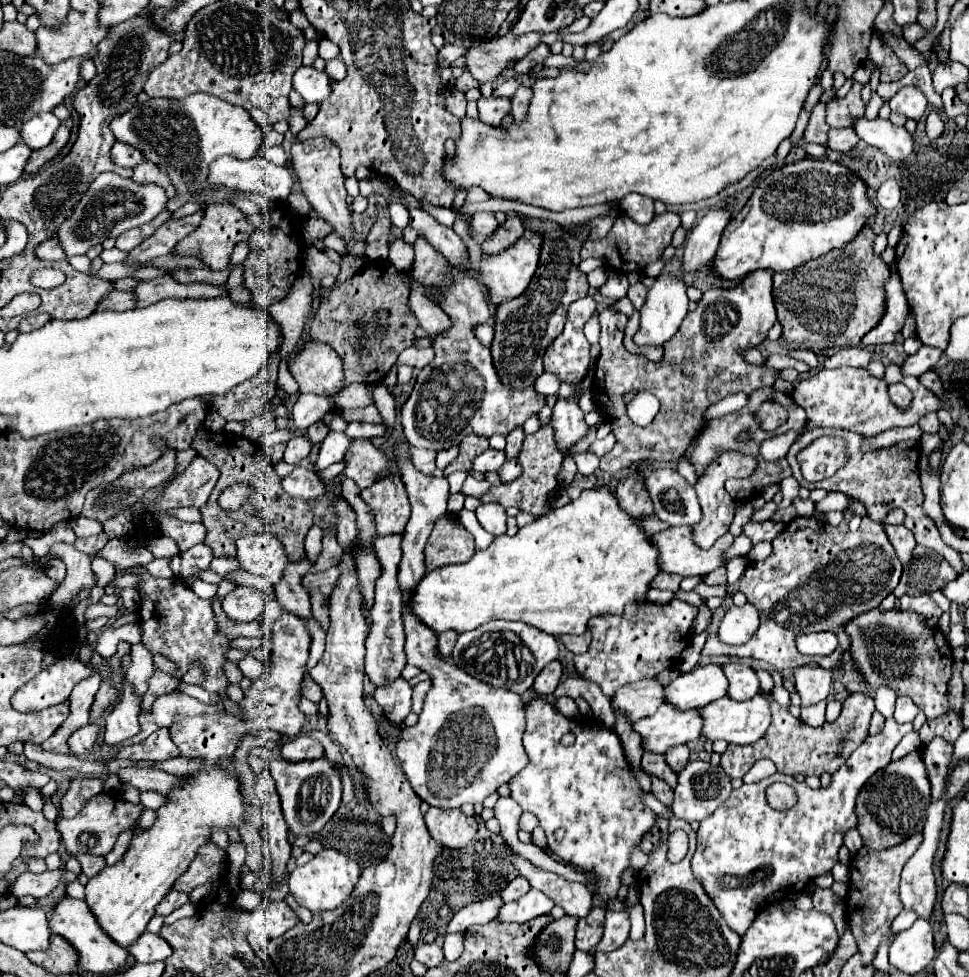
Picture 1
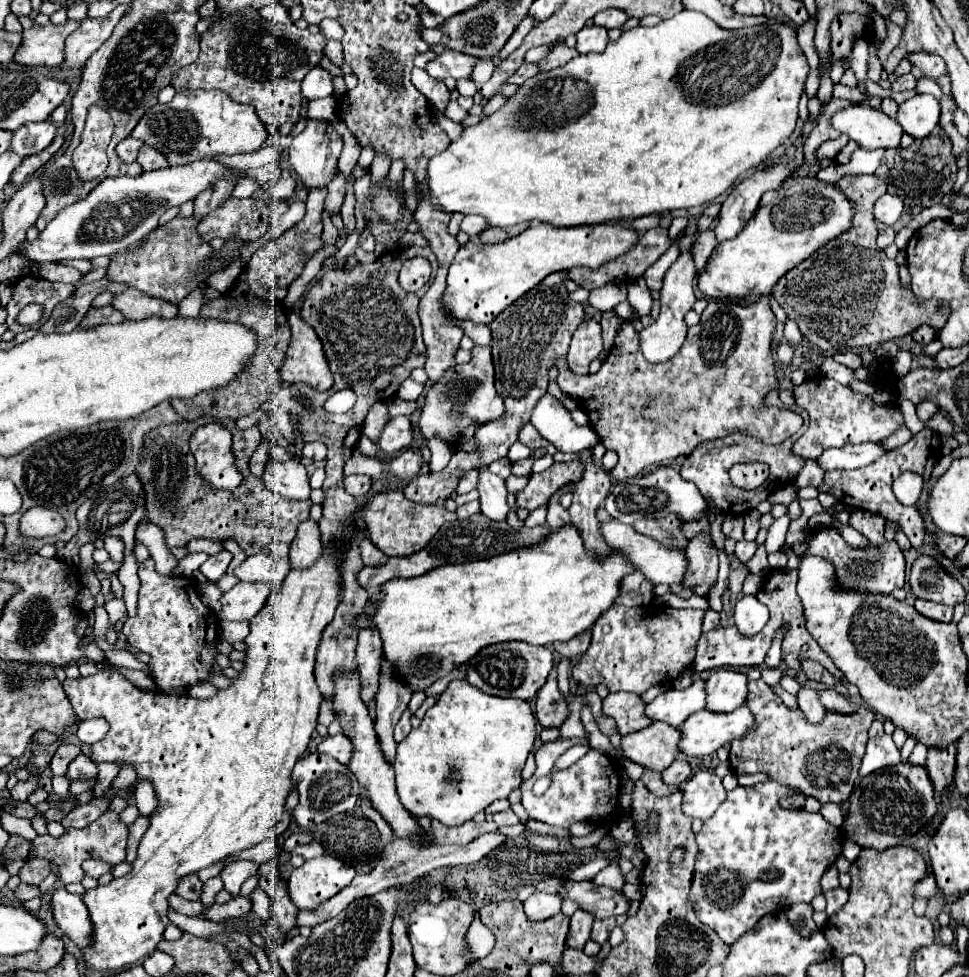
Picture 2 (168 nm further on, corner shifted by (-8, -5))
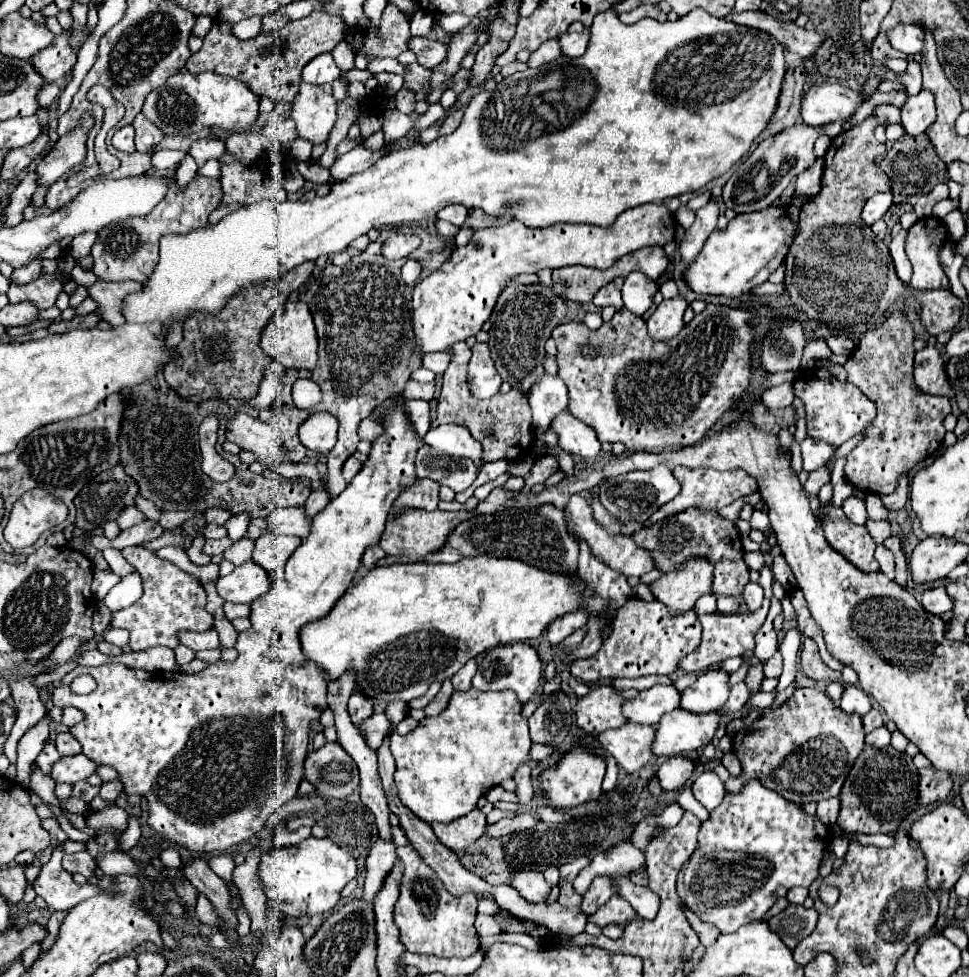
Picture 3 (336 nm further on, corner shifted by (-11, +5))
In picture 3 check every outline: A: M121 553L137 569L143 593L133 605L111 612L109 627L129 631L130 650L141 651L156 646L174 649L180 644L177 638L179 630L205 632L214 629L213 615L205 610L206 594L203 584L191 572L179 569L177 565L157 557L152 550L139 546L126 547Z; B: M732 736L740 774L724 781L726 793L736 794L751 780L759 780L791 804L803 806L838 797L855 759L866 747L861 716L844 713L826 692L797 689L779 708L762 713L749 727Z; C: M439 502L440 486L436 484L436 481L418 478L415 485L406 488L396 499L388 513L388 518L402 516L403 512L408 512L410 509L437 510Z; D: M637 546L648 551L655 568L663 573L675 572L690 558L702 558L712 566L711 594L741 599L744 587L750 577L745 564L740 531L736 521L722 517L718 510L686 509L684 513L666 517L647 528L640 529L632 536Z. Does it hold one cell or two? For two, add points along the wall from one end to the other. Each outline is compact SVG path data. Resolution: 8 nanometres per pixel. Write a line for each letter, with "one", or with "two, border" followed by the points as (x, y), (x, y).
A: one
B: one
C: one
D: one

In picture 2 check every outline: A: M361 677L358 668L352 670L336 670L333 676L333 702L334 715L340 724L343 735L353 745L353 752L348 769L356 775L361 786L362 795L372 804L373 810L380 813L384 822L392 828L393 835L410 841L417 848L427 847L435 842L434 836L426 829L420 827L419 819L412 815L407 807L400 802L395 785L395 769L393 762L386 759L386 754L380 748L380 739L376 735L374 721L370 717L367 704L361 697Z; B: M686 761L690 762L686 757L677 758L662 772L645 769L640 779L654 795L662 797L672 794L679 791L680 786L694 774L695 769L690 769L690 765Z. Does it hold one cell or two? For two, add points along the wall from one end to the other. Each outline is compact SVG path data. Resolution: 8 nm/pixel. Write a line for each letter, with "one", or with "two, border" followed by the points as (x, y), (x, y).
A: one
B: two, border (661, 772), (661, 778), (664, 782), (679, 787)

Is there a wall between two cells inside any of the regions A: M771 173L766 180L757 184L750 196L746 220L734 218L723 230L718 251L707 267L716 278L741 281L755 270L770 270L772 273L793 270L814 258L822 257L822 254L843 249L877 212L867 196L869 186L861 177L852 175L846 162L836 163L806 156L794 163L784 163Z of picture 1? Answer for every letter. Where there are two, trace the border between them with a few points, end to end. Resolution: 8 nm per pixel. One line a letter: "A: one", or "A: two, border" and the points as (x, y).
A: one

